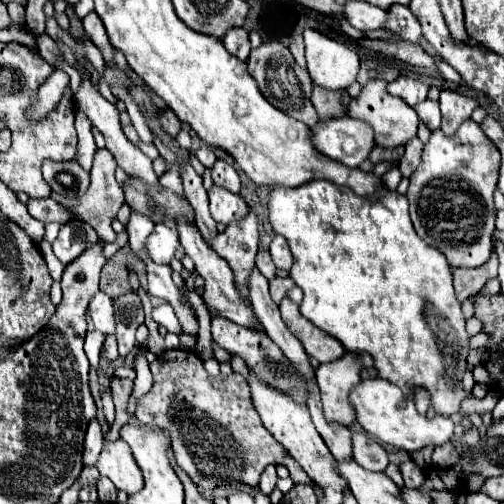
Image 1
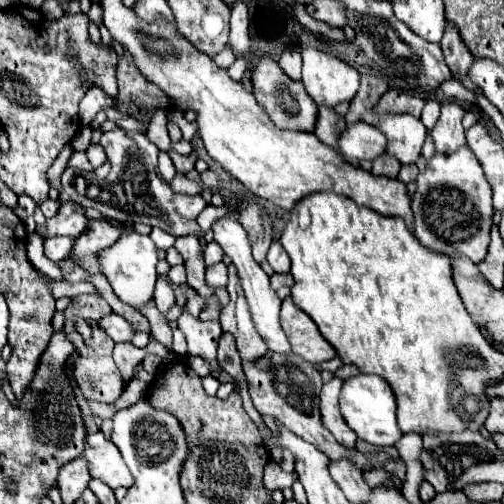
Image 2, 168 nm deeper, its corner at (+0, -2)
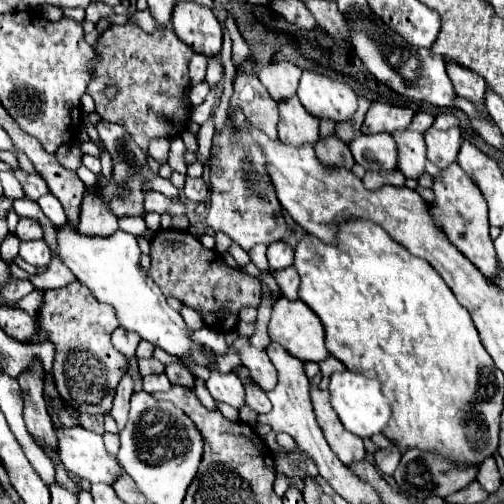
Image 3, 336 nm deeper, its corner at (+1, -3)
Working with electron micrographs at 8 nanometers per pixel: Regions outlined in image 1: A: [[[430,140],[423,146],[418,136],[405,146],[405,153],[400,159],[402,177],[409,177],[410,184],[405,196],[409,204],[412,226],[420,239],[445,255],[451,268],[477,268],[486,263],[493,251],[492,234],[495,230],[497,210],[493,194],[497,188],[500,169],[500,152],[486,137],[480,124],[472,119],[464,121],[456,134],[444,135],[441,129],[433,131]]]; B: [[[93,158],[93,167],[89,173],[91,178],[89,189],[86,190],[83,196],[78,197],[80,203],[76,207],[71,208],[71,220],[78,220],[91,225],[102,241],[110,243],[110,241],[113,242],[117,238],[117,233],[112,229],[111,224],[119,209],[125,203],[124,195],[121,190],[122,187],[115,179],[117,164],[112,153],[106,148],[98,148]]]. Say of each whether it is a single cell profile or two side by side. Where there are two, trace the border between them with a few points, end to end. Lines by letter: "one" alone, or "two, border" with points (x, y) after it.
A: two, border (423, 146), (420, 162), (409, 177)
B: one

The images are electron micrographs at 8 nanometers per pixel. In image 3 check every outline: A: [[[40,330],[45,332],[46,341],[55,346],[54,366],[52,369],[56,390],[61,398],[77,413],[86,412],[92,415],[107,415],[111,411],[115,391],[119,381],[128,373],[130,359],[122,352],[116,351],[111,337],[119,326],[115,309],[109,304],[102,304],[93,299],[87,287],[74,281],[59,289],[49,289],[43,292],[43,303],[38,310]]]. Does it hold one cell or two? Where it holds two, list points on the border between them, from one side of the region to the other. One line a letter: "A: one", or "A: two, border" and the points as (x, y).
A: one

